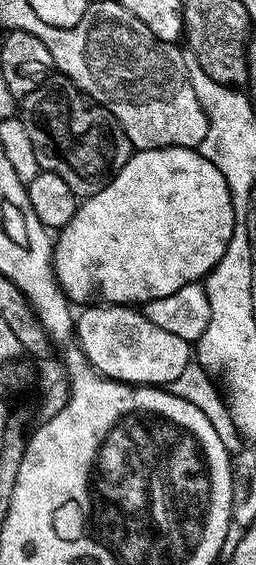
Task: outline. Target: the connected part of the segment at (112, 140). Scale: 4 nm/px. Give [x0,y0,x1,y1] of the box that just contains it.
[22,74,134,198]

